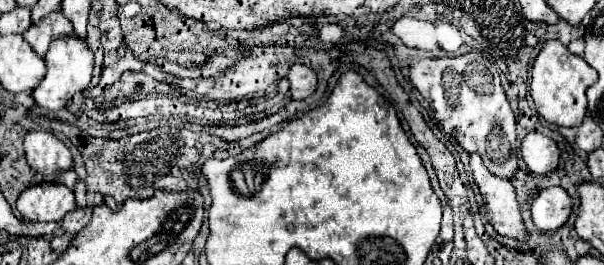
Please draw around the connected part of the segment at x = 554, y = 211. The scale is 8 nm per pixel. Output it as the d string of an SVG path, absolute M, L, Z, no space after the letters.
M561 187L543 189L531 201L531 217L541 231L559 229L571 215L571 209L573 209L571 197Z

